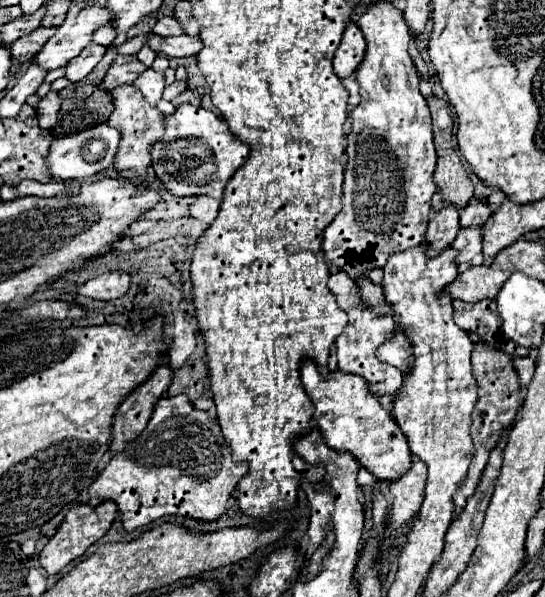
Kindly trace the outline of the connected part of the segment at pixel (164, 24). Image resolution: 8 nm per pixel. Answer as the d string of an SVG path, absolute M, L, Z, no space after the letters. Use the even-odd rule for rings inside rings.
M160 17L156 25L152 27L152 33L158 33L162 37L172 37L172 35L184 35L184 27L176 17Z

